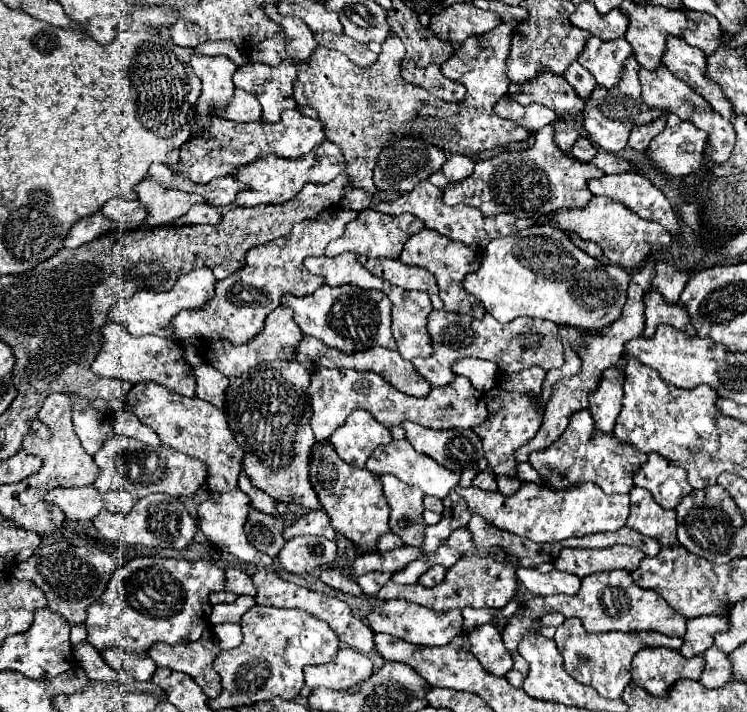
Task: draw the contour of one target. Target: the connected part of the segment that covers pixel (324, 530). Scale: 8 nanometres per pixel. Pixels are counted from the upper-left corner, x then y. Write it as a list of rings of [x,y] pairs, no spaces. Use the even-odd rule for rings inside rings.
[[[311,511],[297,521],[293,521],[289,527],[283,529],[283,539],[299,537],[299,535],[317,535],[317,537],[327,537],[335,539],[335,531],[331,527],[331,519],[321,511]]]

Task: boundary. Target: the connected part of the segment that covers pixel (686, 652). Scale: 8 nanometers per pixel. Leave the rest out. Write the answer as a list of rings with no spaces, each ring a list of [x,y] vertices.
[[[701,615],[701,617],[689,619],[687,633],[683,637],[685,645],[679,649],[679,653],[683,657],[703,655],[713,645],[713,637],[727,629],[729,629],[727,615]]]

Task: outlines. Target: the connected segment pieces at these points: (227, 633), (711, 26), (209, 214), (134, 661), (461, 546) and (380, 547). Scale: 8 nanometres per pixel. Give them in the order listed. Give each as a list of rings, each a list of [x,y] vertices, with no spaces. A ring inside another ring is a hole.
[[[221,623],[221,625],[215,625],[213,631],[219,639],[221,649],[231,649],[241,643],[241,625],[239,623]]]
[[[691,11],[691,17],[695,17],[697,23],[697,33],[687,33],[687,37],[683,37],[691,47],[699,47],[705,55],[715,53],[715,49],[721,43],[721,29],[719,29],[719,21],[713,15],[707,13],[697,13]]]
[[[193,205],[185,215],[177,217],[173,225],[217,225],[223,215],[213,205]]]
[[[109,649],[101,655],[107,665],[111,665],[111,669],[115,669],[117,673],[125,673],[137,681],[151,681],[157,669],[151,657],[139,657],[137,653],[119,653],[119,649]]]
[[[465,527],[453,531],[447,541],[451,541],[451,545],[455,545],[455,549],[459,549],[463,555],[467,555],[467,549],[471,549],[471,535]]]
[[[385,533],[383,537],[379,537],[379,541],[377,541],[377,551],[391,551],[391,549],[397,549],[397,547],[401,547],[403,543],[399,541],[399,537],[395,537],[393,533]]]

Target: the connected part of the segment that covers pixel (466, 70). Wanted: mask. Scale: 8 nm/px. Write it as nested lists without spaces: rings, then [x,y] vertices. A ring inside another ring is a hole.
[[[501,23],[499,27],[495,27],[491,33],[485,35],[477,35],[477,37],[469,37],[451,59],[445,61],[441,65],[441,72],[447,78],[452,80],[460,80],[466,87],[465,99],[461,99],[459,103],[447,103],[441,101],[433,95],[429,95],[425,89],[419,89],[413,83],[407,83],[401,79],[399,67],[401,61],[405,57],[405,47],[399,41],[399,37],[395,33],[391,33],[391,37],[387,37],[387,41],[383,43],[381,55],[379,59],[365,69],[359,69],[355,63],[351,63],[343,53],[339,51],[331,51],[325,47],[317,47],[317,51],[299,65],[299,75],[295,81],[295,101],[297,105],[309,105],[313,109],[317,109],[319,119],[325,127],[325,135],[329,141],[333,141],[347,159],[347,179],[349,179],[349,187],[351,189],[363,189],[367,195],[375,193],[375,185],[373,185],[373,167],[375,167],[375,153],[379,153],[379,149],[383,149],[383,145],[387,145],[389,137],[421,137],[427,143],[439,145],[443,151],[451,153],[451,155],[479,155],[483,151],[501,147],[505,149],[509,143],[527,143],[531,139],[531,131],[509,121],[503,119],[499,115],[495,115],[493,107],[499,101],[499,97],[503,97],[507,93],[509,81],[507,81],[507,53],[511,49],[511,33],[515,29],[515,23]]]

